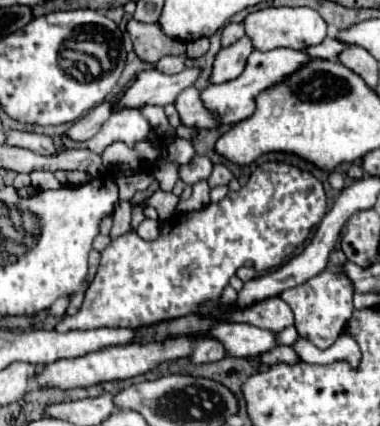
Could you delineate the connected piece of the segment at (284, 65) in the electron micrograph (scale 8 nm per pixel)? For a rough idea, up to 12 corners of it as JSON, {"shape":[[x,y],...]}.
{"shape":[[253,50],[241,76],[207,86],[201,102],[221,124],[253,114],[257,92],[311,56]]}

